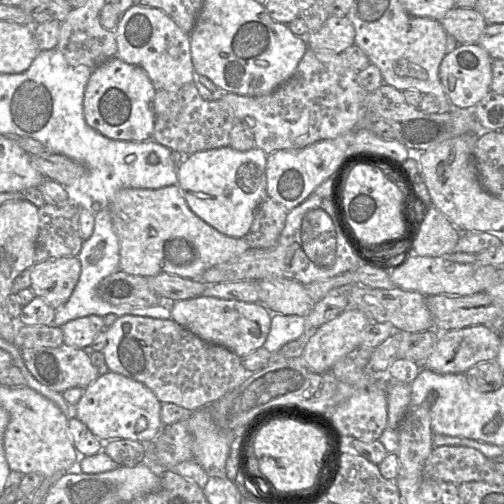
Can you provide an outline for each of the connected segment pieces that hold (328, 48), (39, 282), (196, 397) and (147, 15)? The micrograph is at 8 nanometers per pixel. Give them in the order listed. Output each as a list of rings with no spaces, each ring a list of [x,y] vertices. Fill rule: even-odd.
[[[330,16],[318,31],[309,32],[305,39],[309,49],[340,54],[355,45],[355,29],[348,17]]]
[[[77,256],[50,258],[31,267],[30,289],[56,310],[69,300],[80,273]]]
[[[125,315],[106,329],[107,344],[101,351],[108,370],[142,383],[149,388],[160,403],[173,403],[190,412],[208,406],[241,385],[248,377],[241,358],[231,350],[207,343],[172,319],[156,319]]]
[[[133,4],[122,14],[114,33],[118,46],[116,57],[142,68],[156,90],[195,83],[190,34],[184,32],[162,10]]]

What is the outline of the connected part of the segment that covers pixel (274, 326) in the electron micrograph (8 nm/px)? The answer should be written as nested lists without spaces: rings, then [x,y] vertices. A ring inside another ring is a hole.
[[[272,314],[271,327],[263,348],[274,354],[285,344],[296,340],[305,332],[305,317]]]

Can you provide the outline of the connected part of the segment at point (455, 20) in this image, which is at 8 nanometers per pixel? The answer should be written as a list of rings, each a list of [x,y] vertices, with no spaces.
[[[454,7],[446,13],[440,20],[440,23],[447,34],[454,37],[459,44],[476,44],[484,29],[487,27],[483,16],[474,8]]]

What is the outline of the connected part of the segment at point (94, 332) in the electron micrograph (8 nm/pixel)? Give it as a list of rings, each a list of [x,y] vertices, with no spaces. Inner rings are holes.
[[[97,315],[71,320],[60,328],[63,332],[63,344],[79,349],[91,346],[94,338],[106,329],[104,319]]]

